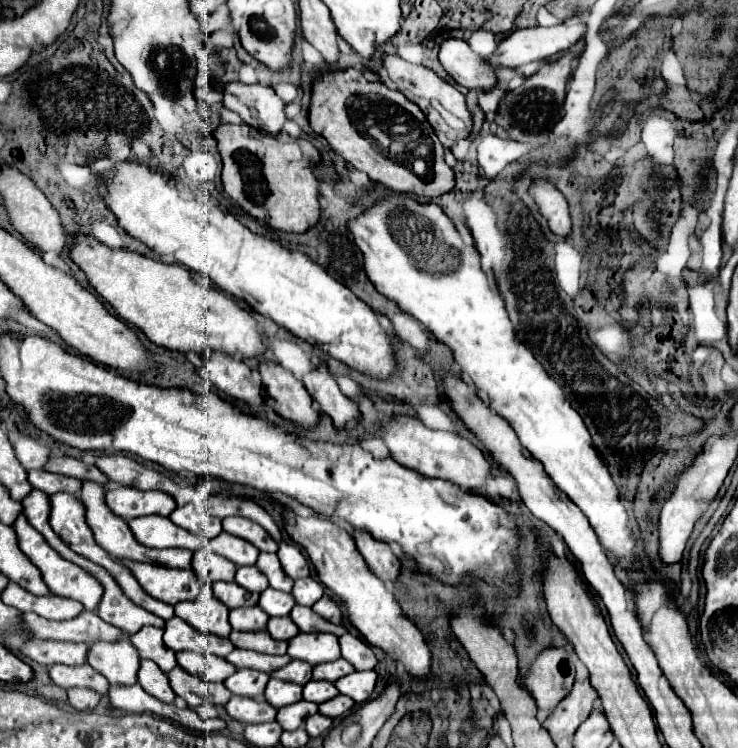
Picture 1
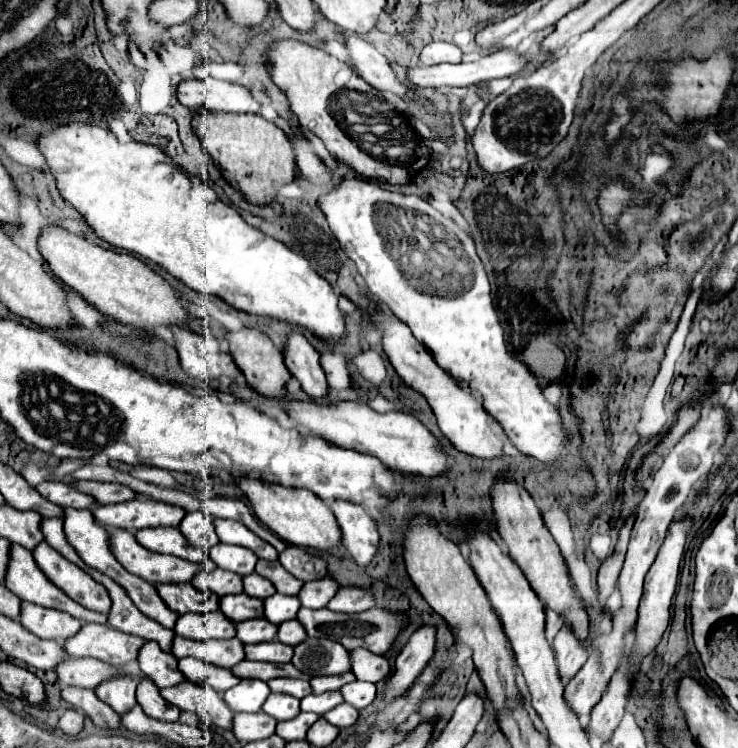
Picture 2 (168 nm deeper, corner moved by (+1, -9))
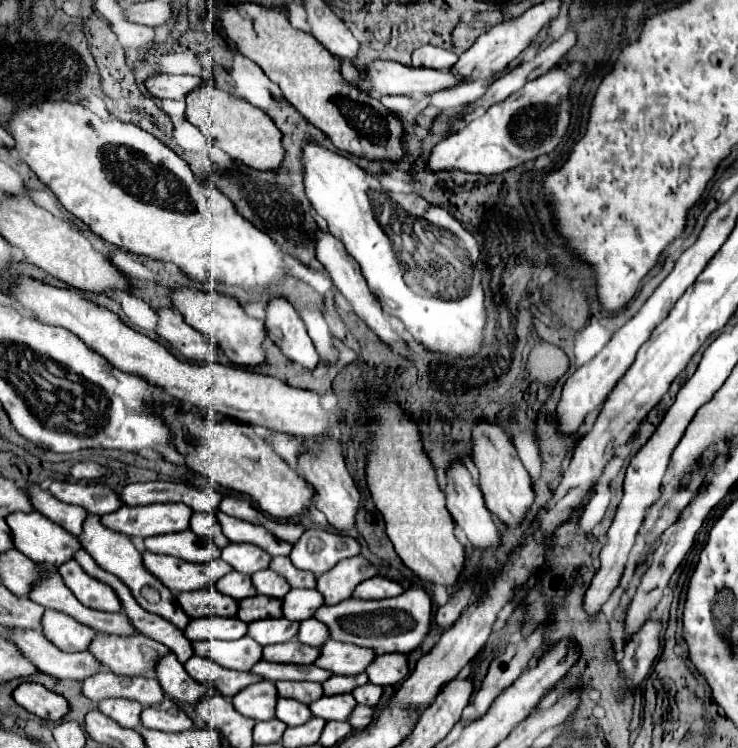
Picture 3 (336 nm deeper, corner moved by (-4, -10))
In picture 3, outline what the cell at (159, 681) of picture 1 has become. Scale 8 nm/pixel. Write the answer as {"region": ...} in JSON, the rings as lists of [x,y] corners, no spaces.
{"region":[[[166,698],[164,702],[142,710],[142,726],[164,732],[184,732],[192,728],[192,720],[170,698]]]}

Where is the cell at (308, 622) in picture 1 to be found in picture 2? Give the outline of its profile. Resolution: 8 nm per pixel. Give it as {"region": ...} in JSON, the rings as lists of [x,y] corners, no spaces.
{"region":[[[301,607],[297,613],[297,619],[303,623],[305,631],[309,637],[325,637],[337,643],[343,643],[347,649],[357,649],[365,647],[373,653],[385,655],[389,647],[395,643],[401,631],[407,629],[409,625],[409,615],[405,611],[391,611],[391,609],[381,609],[381,607],[371,607],[363,613],[335,613],[327,607],[323,609],[307,609]]]}

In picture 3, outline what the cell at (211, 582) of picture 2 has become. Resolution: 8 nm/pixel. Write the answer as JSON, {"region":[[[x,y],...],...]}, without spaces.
{"region":[[[234,570],[230,574],[226,574],[222,580],[218,580],[216,582],[216,588],[222,594],[234,598],[234,600],[242,600],[242,598],[248,598],[248,596],[254,596],[256,594],[256,588],[252,586],[250,576],[240,574],[240,572],[234,572]]]}

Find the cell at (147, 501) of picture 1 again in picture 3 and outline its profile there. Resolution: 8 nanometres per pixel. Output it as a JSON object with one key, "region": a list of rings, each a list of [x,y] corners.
{"region":[[[148,504],[148,506],[122,506],[116,512],[110,512],[102,516],[102,524],[114,532],[130,534],[130,536],[156,536],[156,534],[168,534],[168,532],[182,532],[190,524],[190,508],[186,504]]]}

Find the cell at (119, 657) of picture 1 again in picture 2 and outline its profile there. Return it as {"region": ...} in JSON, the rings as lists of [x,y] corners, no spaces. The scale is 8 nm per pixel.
{"region":[[[109,679],[109,683],[103,683],[97,687],[97,697],[113,707],[115,713],[127,713],[131,707],[135,707],[135,689],[137,683],[133,679]]]}

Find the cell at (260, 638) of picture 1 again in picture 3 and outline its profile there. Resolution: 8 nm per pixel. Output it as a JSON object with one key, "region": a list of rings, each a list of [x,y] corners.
{"region":[[[298,640],[282,642],[282,644],[272,644],[262,650],[262,658],[270,662],[280,662],[280,664],[312,664],[320,654],[320,648],[306,646]]]}

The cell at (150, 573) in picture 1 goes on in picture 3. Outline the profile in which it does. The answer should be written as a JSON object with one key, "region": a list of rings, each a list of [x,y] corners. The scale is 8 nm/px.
{"region":[[[206,586],[202,590],[194,592],[182,592],[176,596],[178,604],[190,618],[202,618],[202,616],[236,616],[238,602],[222,592],[216,590],[216,586]]]}

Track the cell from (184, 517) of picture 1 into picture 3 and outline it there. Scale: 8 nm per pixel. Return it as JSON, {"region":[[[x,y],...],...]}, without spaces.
{"region":[[[194,512],[192,520],[190,520],[190,530],[196,536],[202,538],[210,538],[218,548],[224,548],[230,540],[222,534],[218,518],[214,514],[206,514],[206,512]]]}

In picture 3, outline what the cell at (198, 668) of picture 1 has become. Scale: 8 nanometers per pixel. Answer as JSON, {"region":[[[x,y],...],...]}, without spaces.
{"region":[[[192,656],[188,662],[184,662],[184,668],[196,682],[216,688],[226,698],[232,698],[234,694],[238,694],[248,684],[262,680],[262,678],[254,676],[252,672],[226,670],[226,668],[218,666],[216,662],[202,658],[202,656]]]}

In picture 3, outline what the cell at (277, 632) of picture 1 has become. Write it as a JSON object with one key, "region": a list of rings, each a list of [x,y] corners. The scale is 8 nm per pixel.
{"region":[[[308,618],[308,620],[300,622],[296,640],[300,640],[302,644],[310,644],[310,646],[320,648],[328,638],[330,638],[328,630],[326,630],[326,626],[322,622],[318,622],[314,618]]]}

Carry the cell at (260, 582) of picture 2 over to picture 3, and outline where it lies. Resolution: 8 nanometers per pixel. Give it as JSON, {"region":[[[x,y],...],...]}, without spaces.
{"region":[[[272,570],[256,572],[256,574],[252,576],[252,584],[254,584],[254,588],[256,588],[258,594],[272,596],[272,598],[282,598],[282,596],[286,596],[286,592],[290,590],[288,582],[286,582],[280,574],[276,574],[276,572],[272,572]]]}

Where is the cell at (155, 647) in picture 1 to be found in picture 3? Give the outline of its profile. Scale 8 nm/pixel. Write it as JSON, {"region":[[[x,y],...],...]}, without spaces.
{"region":[[[172,652],[156,664],[156,678],[168,696],[188,704],[196,704],[210,690],[204,684],[198,684],[194,678],[190,678]]]}

